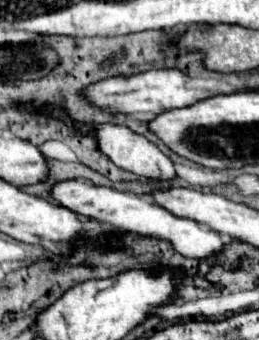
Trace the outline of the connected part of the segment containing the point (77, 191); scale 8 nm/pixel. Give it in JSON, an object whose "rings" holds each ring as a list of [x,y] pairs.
{"rings":[[[72,179],[72,181],[64,181],[64,183],[56,183],[52,189],[52,199],[56,199],[60,205],[72,209],[74,213],[78,213],[82,217],[98,219],[102,223],[114,225],[122,231],[128,231],[128,233],[134,233],[140,237],[164,239],[178,253],[182,253],[184,257],[190,257],[190,259],[214,257],[226,245],[226,241],[220,233],[216,233],[216,231],[208,229],[206,225],[200,225],[192,219],[172,215],[164,207],[156,205],[156,201],[152,201],[152,197],[138,197],[138,195],[120,193],[116,189],[110,189],[110,187],[98,187],[86,179]]]}

